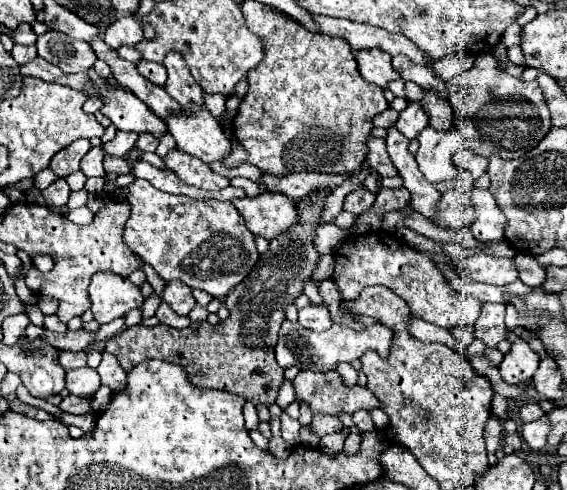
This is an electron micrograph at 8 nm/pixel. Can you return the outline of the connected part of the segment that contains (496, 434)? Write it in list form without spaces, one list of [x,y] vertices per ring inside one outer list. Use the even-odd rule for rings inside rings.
[[[491,415],[488,419],[488,422],[486,422],[484,439],[486,443],[487,458],[490,466],[494,466],[498,462],[496,451],[500,447],[502,428],[501,422],[494,415]]]

